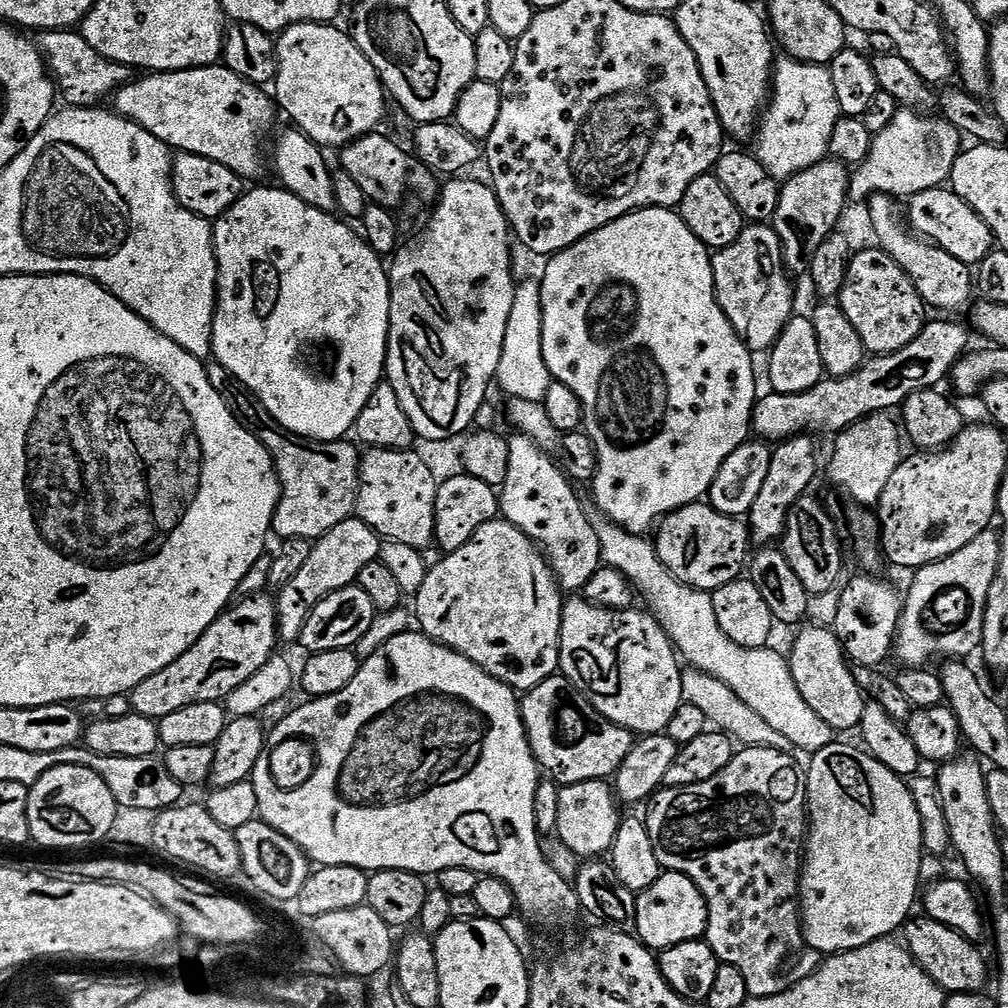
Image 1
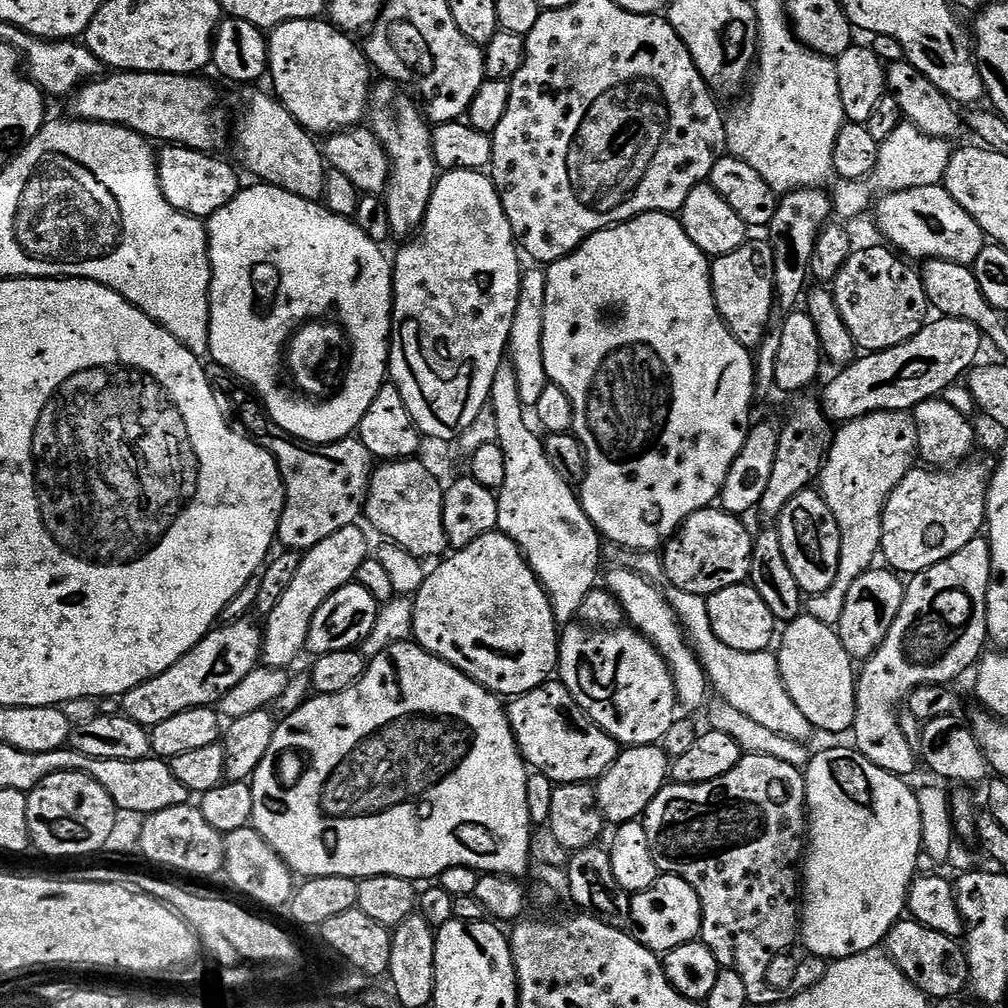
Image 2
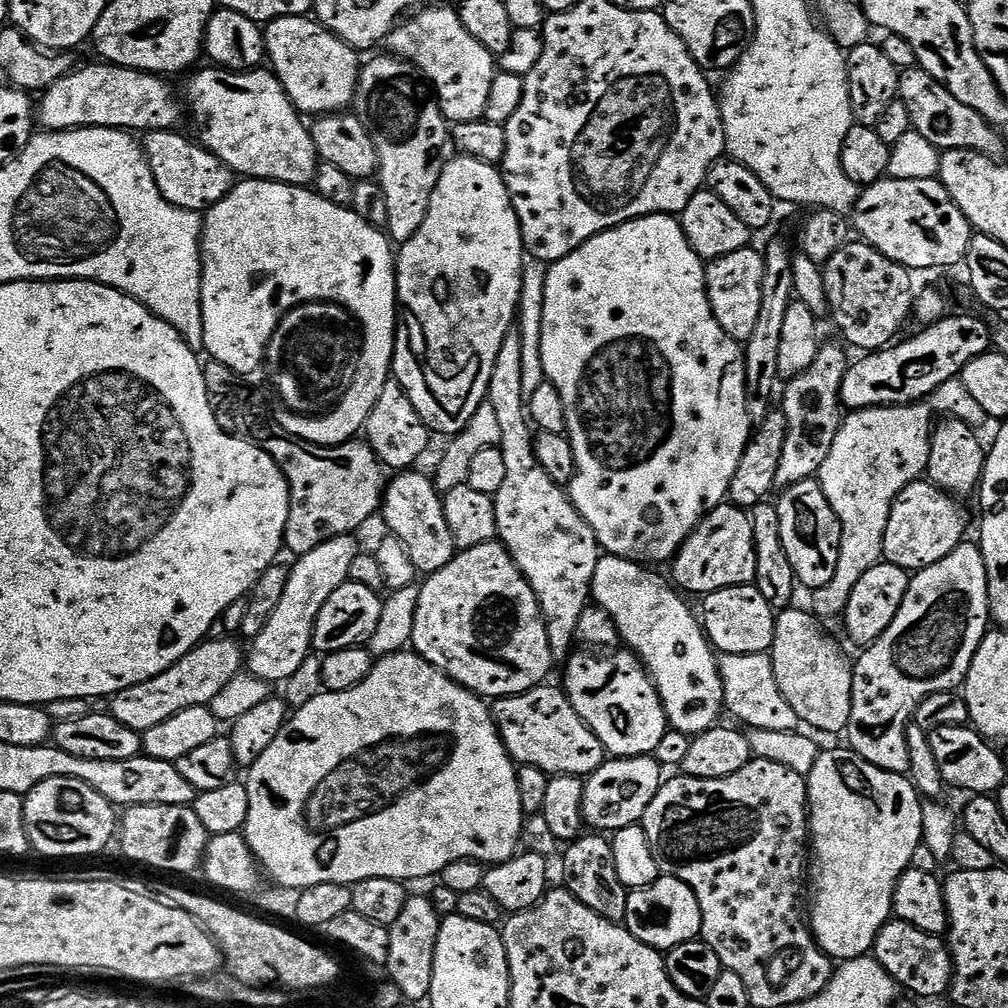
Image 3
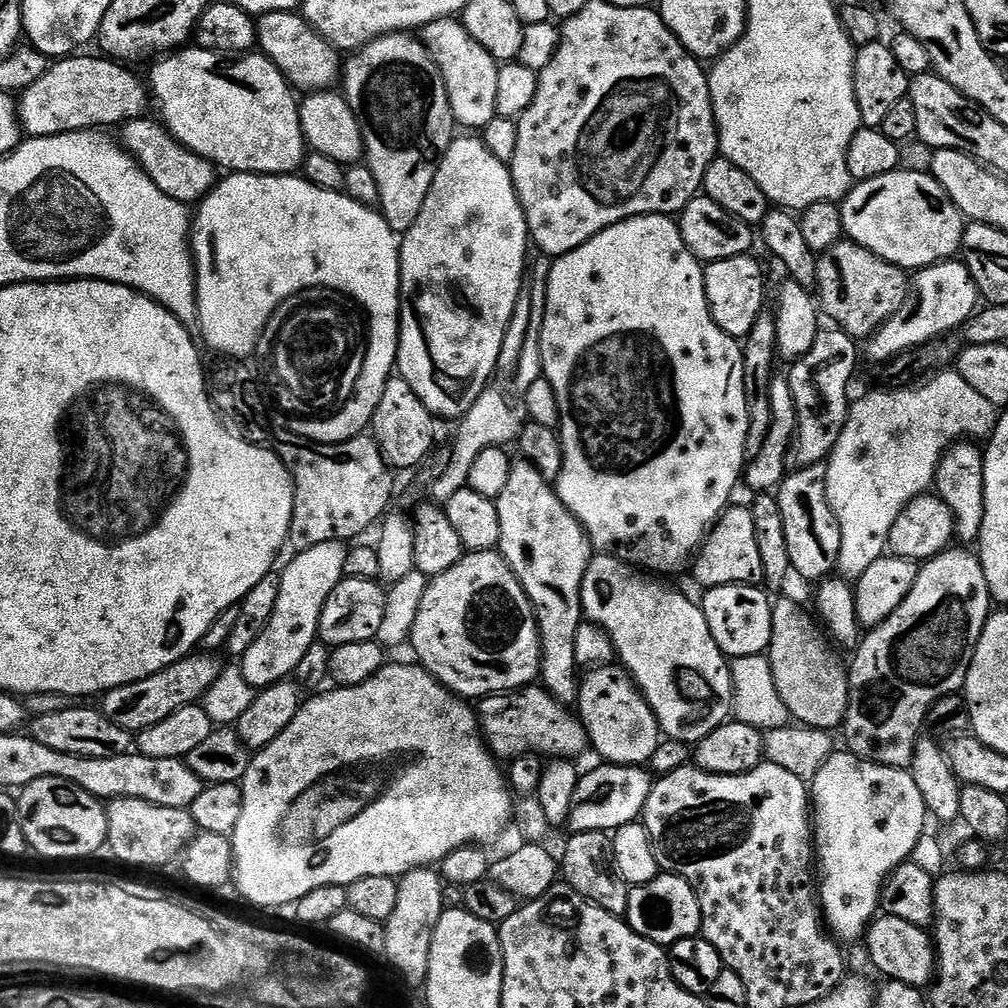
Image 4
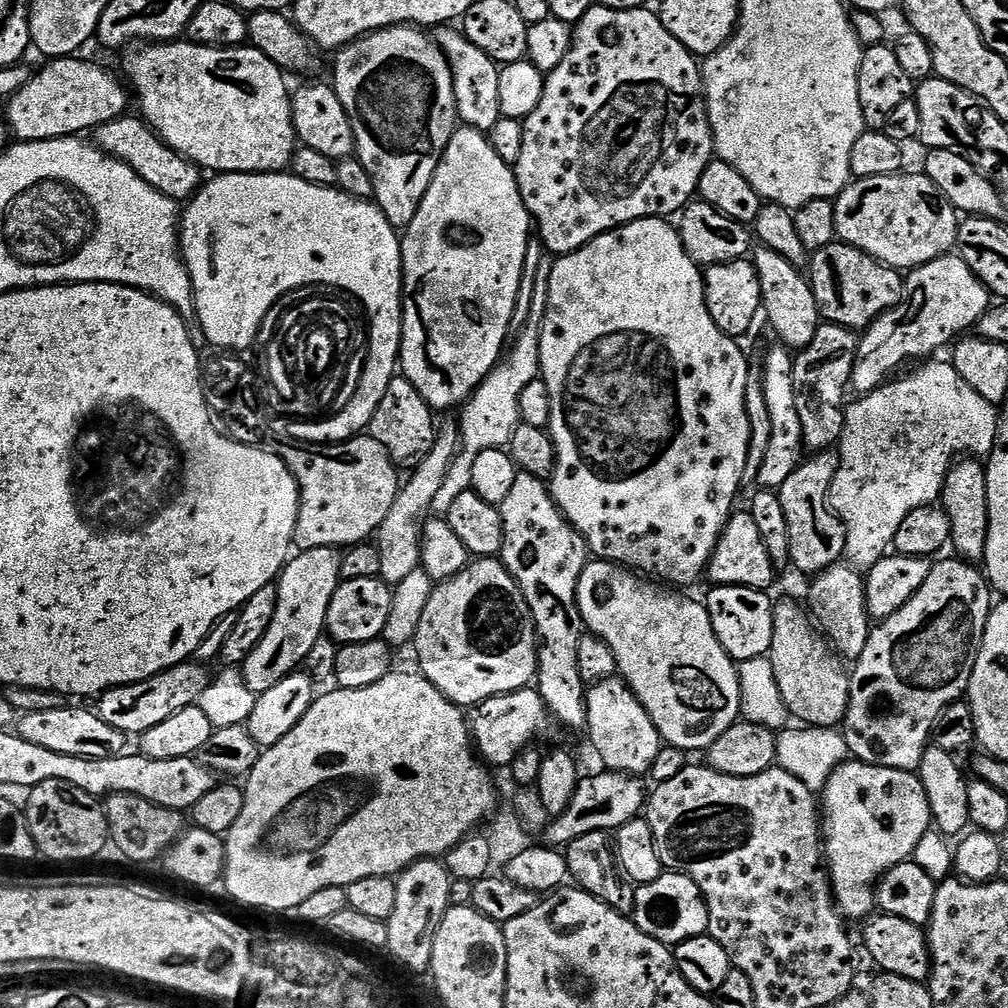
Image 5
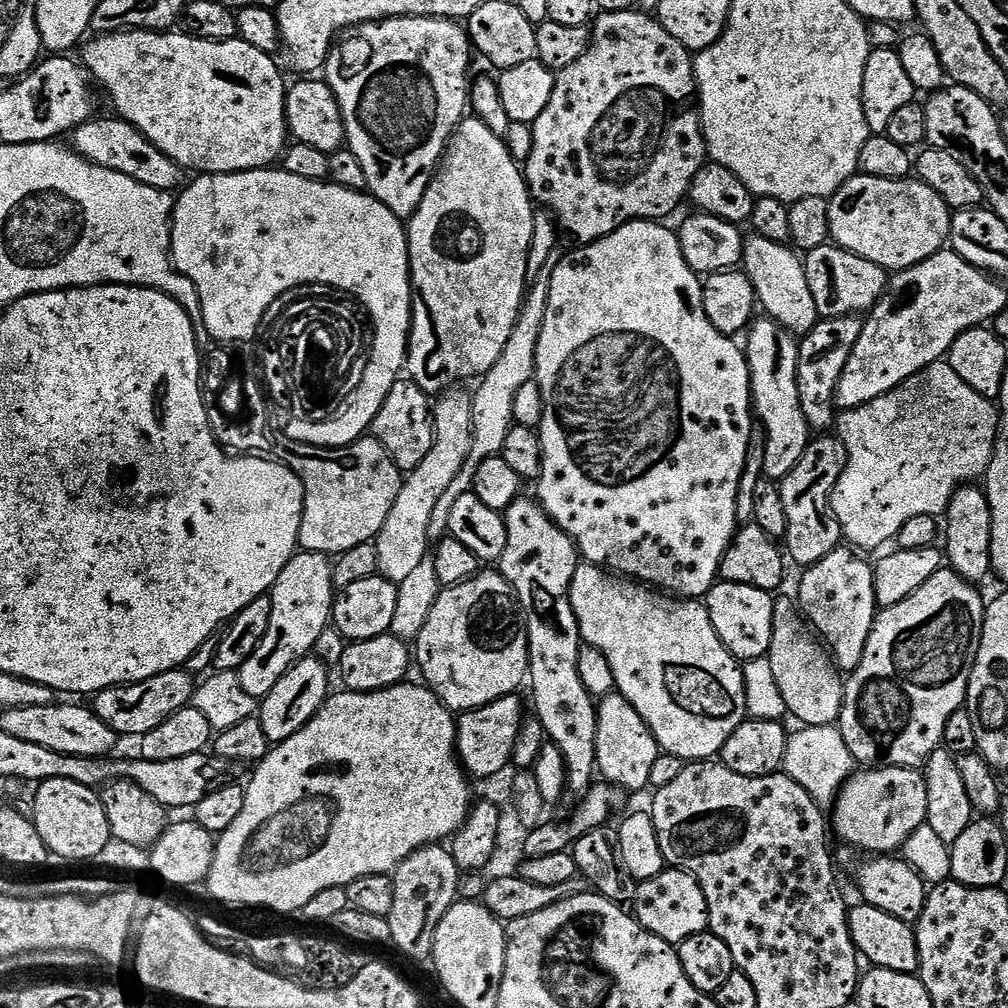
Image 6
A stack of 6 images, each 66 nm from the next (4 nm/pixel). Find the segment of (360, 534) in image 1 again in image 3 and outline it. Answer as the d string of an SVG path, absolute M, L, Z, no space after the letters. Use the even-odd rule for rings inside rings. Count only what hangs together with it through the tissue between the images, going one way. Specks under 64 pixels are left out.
M355 535L330 538L322 542L322 546L314 546L310 554L299 557L296 565L291 565L282 602L274 606L266 630L262 630L247 649L246 668L252 675L269 682L288 680L303 666L308 652L313 651L312 631L318 610L326 606L326 598L330 598L338 586L349 583L350 566L362 551L362 545L356 539Z

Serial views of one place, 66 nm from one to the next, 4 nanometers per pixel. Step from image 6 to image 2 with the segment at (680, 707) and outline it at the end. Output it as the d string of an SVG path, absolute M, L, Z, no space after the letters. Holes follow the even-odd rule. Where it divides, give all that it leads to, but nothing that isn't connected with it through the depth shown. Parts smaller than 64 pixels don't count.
M619 566L613 567L613 569L606 581L606 587L618 598L627 623L637 632L641 632L656 647L658 654L668 664L668 669L672 672L672 682L676 687L677 701L683 707L685 704L688 708L701 707L700 709L703 709L710 696L708 676L704 673L700 661L697 660L696 653L692 651L676 617L672 614L671 608L668 607L661 589L653 581L640 576L634 570Z

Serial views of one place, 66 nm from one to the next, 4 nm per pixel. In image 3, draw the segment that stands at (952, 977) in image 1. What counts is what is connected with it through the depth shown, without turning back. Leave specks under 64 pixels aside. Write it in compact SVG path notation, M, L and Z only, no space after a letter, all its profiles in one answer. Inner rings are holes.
M889 919L882 926L882 930L876 939L874 959L886 969L896 980L901 989L909 988L916 996L940 996L949 991L952 986L952 953L948 951L948 945L941 937L931 936L914 926L910 926L905 920Z

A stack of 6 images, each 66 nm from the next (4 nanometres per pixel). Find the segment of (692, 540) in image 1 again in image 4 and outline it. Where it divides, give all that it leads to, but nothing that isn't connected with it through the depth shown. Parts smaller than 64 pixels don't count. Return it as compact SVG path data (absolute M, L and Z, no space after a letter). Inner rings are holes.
M729 506L720 513L720 519L712 525L703 544L694 556L696 580L705 589L727 584L747 584L763 581L762 554L758 554L758 538L754 534L754 518L751 507Z

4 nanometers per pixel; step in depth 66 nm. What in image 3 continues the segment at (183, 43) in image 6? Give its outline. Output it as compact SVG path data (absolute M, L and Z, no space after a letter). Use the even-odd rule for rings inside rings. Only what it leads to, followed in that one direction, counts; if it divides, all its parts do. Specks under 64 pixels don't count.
M207 67L201 72L193 71L187 77L188 104L192 107L192 120L200 131L199 143L212 151L237 177L273 180L279 184L290 184L293 188L311 185L316 178L318 163L312 133L309 125L300 121L303 120L301 113L297 112L296 107L290 102L275 72L271 70L230 72L227 68Z

